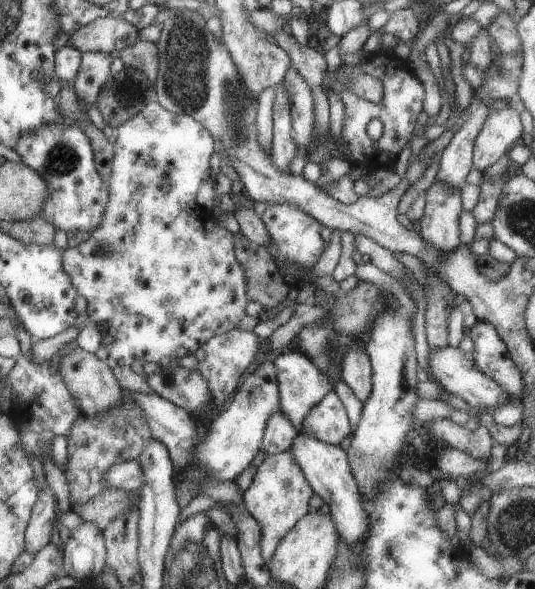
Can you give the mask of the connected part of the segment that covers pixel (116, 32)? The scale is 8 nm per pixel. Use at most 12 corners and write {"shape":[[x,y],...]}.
{"shape":[[102,17],[69,34],[81,53],[111,53],[134,44],[139,30]]}

